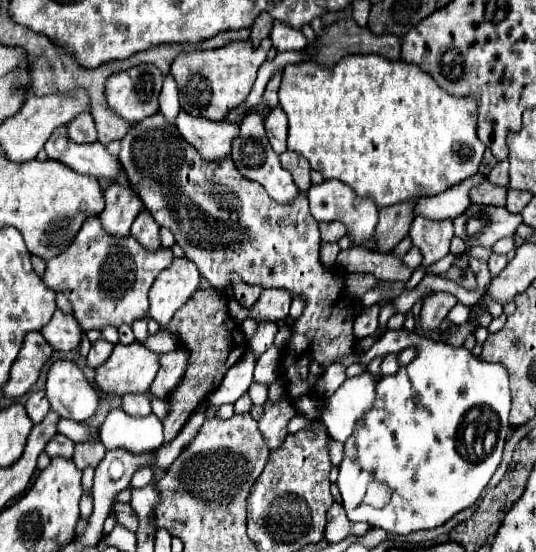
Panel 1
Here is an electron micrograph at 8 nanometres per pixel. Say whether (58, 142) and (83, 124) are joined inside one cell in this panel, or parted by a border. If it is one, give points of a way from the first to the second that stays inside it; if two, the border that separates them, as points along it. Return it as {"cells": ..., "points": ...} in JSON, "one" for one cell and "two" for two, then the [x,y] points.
{"cells":"two","points":[[66,126],[67,135],[71,138],[71,141],[74,141],[75,143],[87,144],[94,143],[98,140]]}

